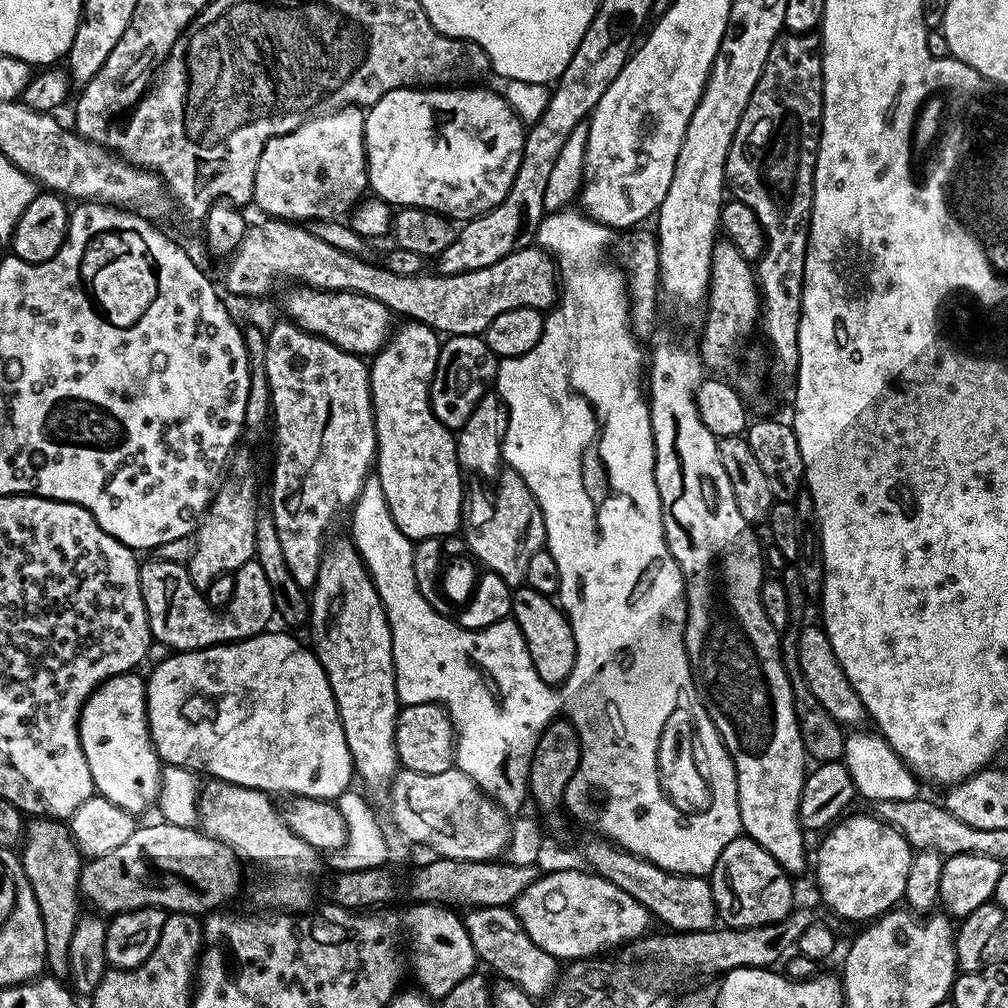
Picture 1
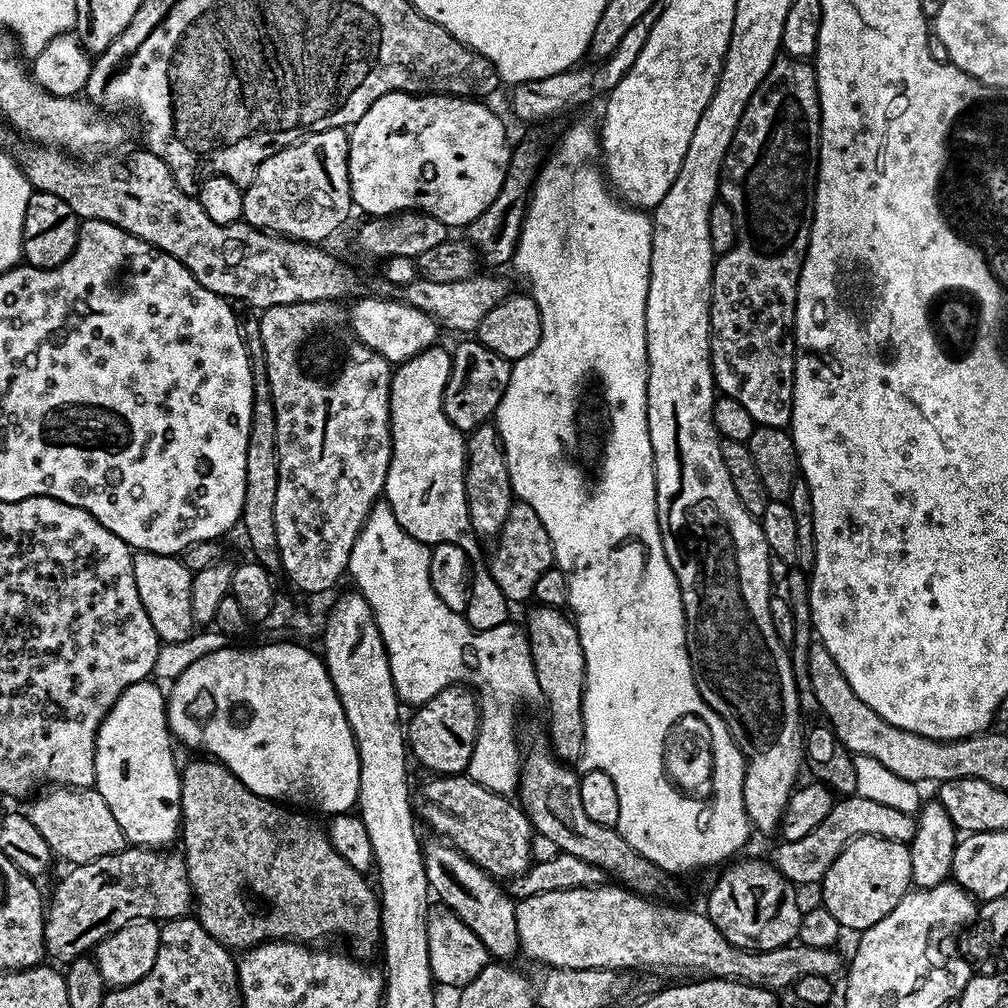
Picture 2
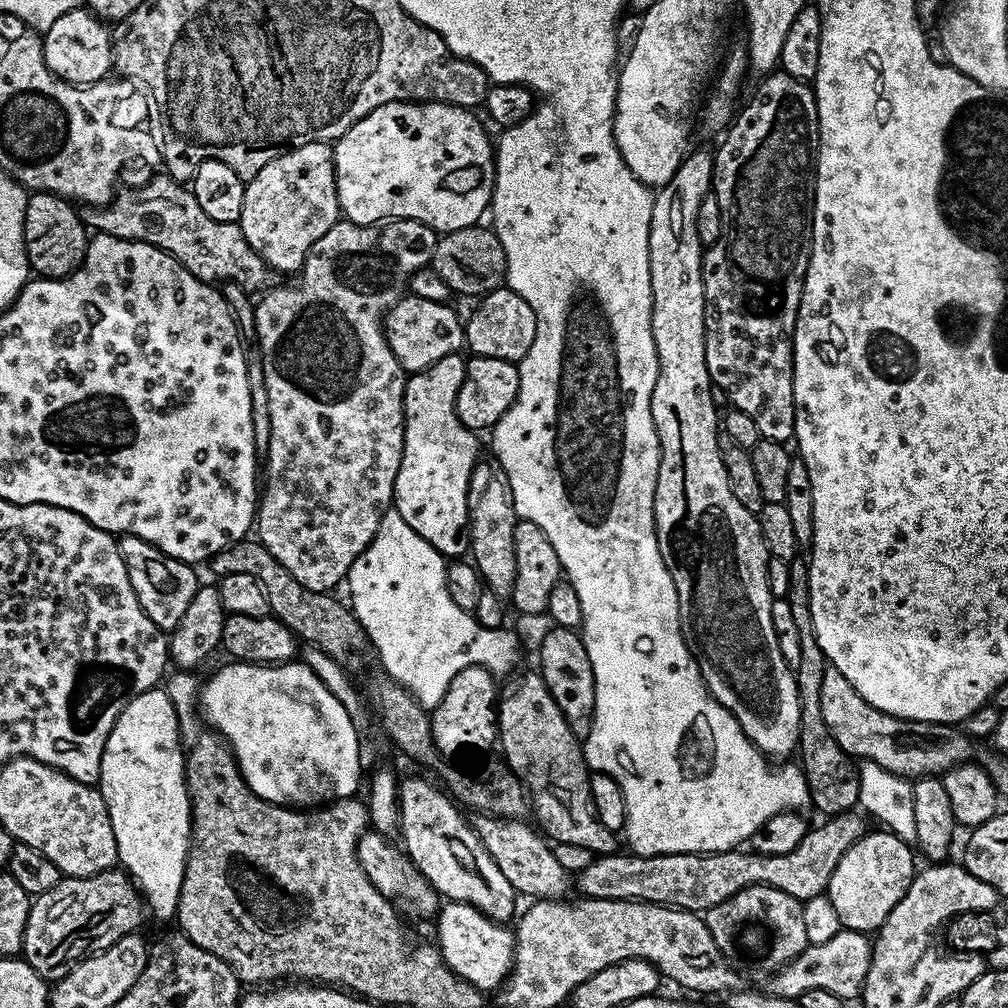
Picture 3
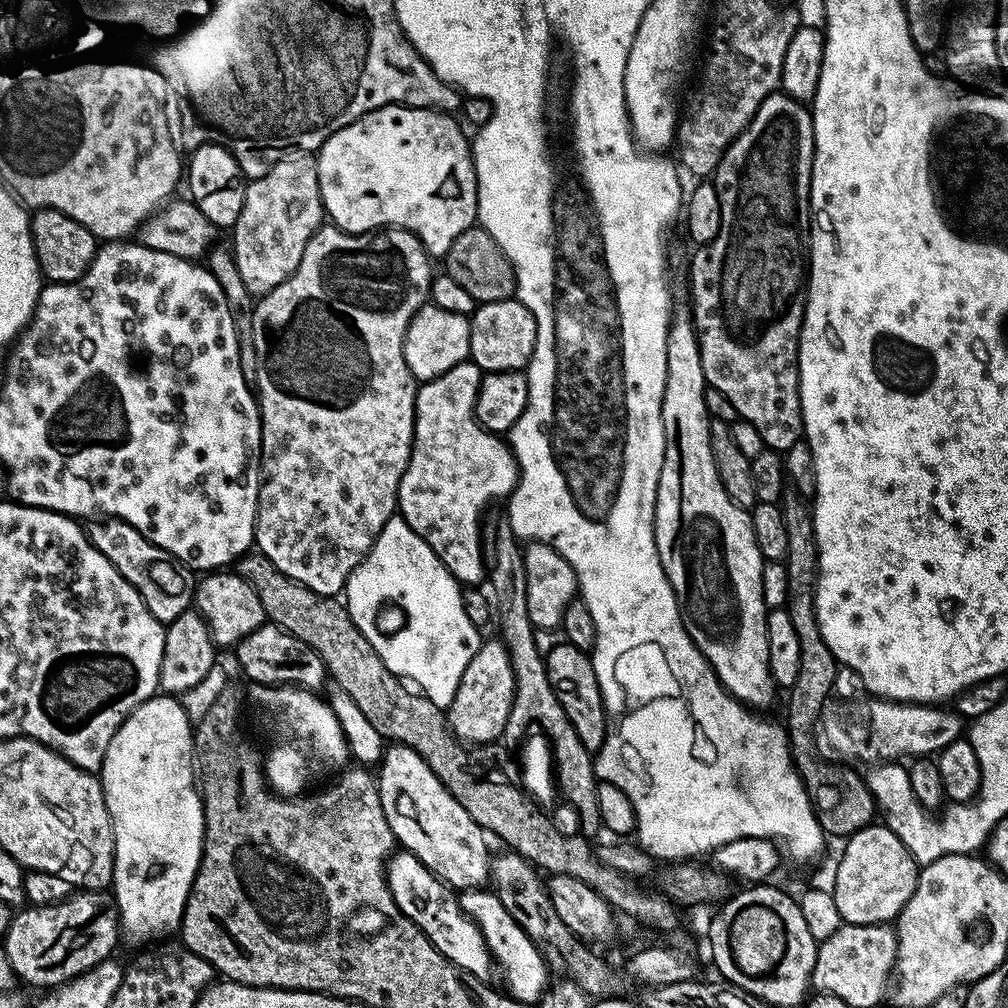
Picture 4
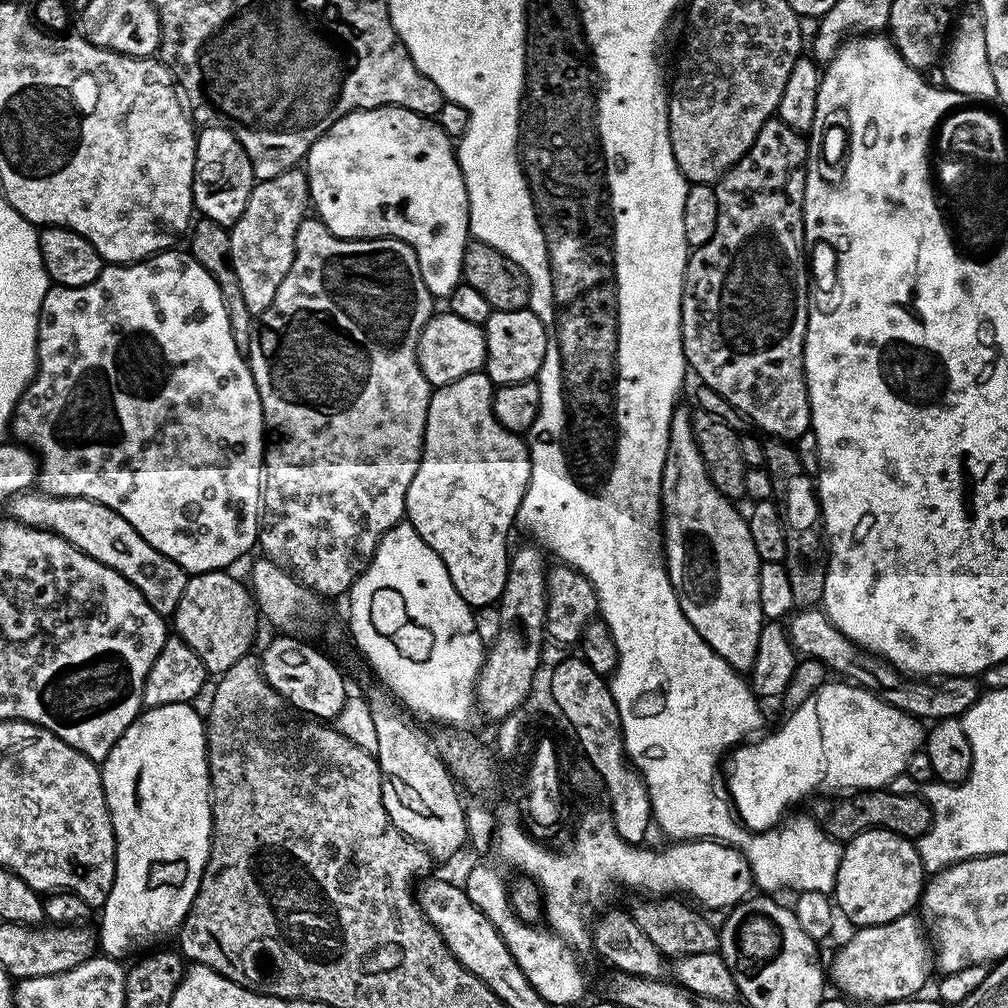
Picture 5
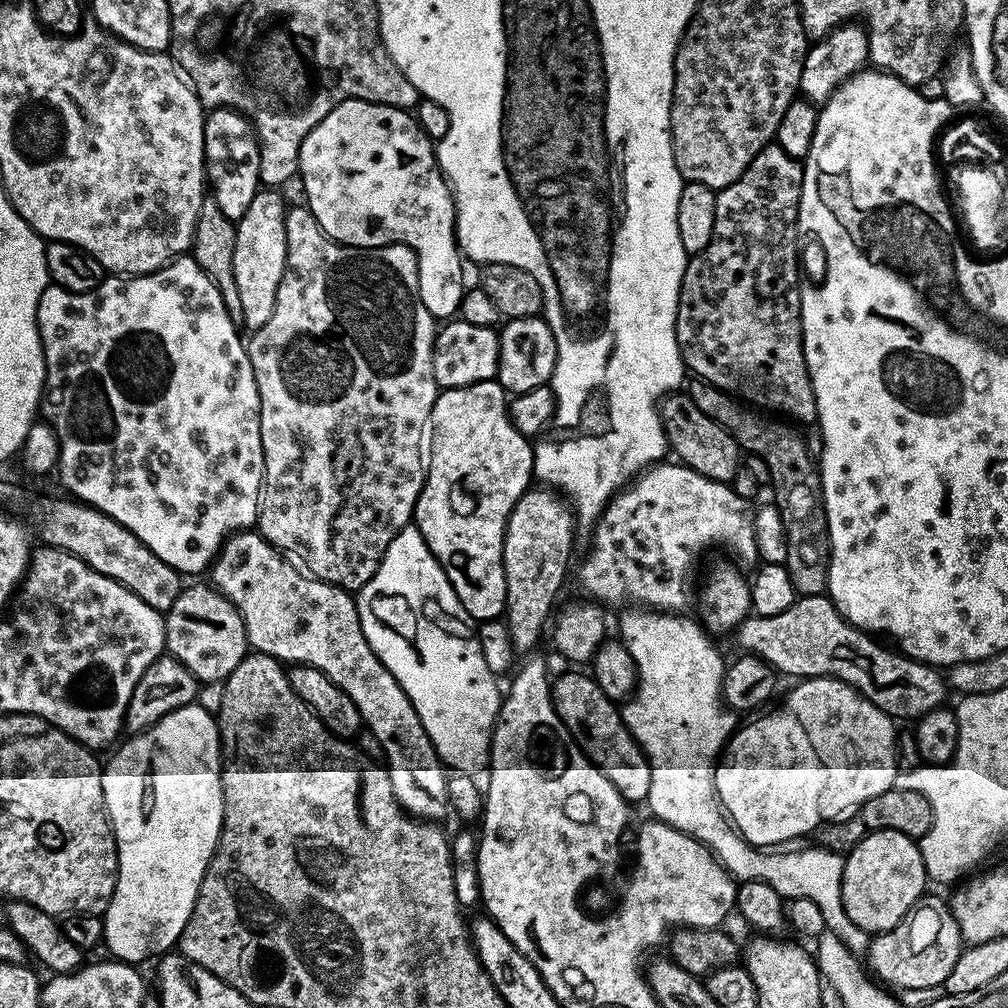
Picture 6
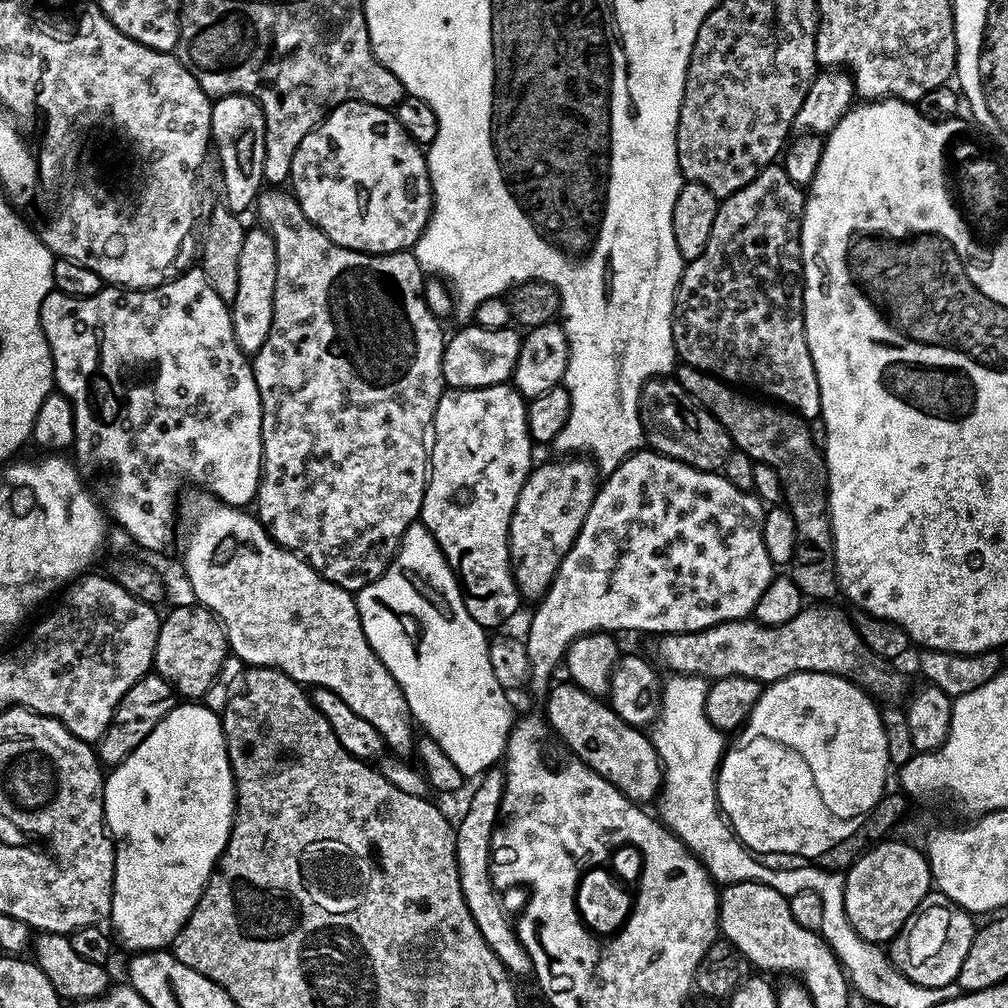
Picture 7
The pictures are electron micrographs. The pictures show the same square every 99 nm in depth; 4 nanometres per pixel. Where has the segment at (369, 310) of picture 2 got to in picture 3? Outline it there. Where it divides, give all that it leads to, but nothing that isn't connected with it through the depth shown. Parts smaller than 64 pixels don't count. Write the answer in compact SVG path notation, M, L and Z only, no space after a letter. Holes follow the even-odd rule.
M405 294L382 318L384 337L388 340L394 358L404 367L405 373L421 372L442 358L459 353L465 347L462 316L452 309L451 303L439 304Z

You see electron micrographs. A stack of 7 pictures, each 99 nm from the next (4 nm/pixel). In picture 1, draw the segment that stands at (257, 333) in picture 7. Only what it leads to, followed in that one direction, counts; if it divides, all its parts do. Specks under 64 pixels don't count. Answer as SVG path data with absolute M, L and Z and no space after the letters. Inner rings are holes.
M360 106L339 108L336 112L325 112L322 116L306 121L290 134L270 138L258 158L254 174L252 198L255 207L260 207L265 217L289 222L347 217L368 188L368 163L364 153L365 115L365 109Z

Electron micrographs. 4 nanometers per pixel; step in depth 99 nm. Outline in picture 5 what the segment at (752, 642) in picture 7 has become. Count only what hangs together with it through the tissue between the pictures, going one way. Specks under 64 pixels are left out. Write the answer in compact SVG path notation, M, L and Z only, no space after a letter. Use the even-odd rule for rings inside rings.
M819 607L797 611L787 621L786 631L792 647L801 657L822 662L825 668L840 675L837 677L864 688L867 692L873 692L883 704L894 706L921 722L962 718L966 710L970 710L970 706L974 706L974 702L982 695L981 681L974 676L913 678L899 672L879 656L873 656L858 647L846 634L834 627L828 615Z

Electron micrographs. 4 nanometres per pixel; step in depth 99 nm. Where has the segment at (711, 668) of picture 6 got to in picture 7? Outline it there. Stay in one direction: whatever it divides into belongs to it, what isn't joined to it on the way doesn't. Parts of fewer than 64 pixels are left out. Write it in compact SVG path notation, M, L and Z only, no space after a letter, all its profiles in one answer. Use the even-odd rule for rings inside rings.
M672 674L663 681L660 694L660 713L650 728L650 739L656 747L662 765L662 787L658 793L658 816L692 853L708 869L708 875L721 885L737 884L740 881L740 852L736 852L736 831L720 810L716 798L716 774L726 751L725 733L719 732L706 718L706 694L709 681L703 676Z

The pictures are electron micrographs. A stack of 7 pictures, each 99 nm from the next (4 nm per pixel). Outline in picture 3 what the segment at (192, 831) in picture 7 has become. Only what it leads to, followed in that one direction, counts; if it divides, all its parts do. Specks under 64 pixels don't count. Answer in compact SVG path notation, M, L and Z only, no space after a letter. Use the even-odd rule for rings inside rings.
M160 686L146 690L142 694L138 694L128 703L126 710L120 712L120 717L114 722L114 726L110 730L110 738L106 738L106 746L102 754L102 766L100 767L98 787L108 807L108 813L110 814L110 822L112 823L114 838L116 839L116 854L119 867L132 877L136 887L139 888L147 911L151 913L151 915L153 912L160 920L169 919L171 921L173 917L175 917L176 907L180 901L180 887L182 886L184 867L186 866L186 858L188 857L188 846L192 839L192 802L188 798L188 787L184 781L185 759L185 749L180 746L179 724L175 714L175 708L171 704L168 693Z

